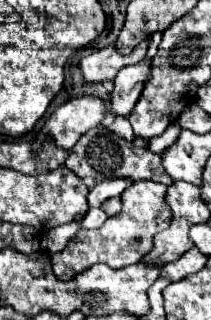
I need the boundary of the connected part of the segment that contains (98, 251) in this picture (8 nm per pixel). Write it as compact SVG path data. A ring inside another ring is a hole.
M149 180L133 182L121 194L123 210L117 216L107 218L107 222L97 230L81 228L67 242L67 246L61 252L51 256L55 276L59 280L69 280L75 274L79 274L99 262L103 262L111 268L125 268L129 264L137 264L145 254L151 252L153 236L169 226L171 214L169 214L169 206L165 206L165 190L167 190L167 186L149 182Z

